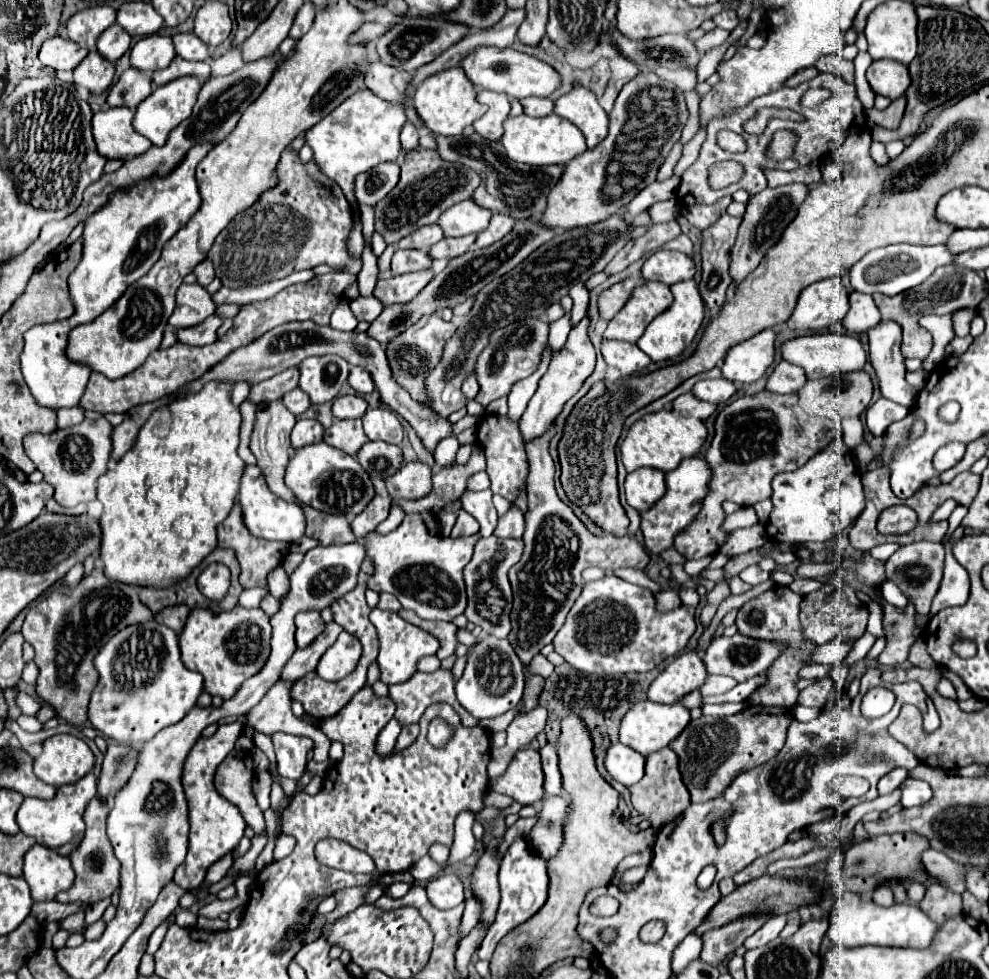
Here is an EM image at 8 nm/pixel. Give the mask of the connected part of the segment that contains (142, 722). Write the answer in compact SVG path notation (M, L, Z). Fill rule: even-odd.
M156 620L132 624L114 634L96 654L98 682L90 696L90 722L120 744L152 740L162 728L182 720L202 692L202 674L186 670L180 660L178 634Z

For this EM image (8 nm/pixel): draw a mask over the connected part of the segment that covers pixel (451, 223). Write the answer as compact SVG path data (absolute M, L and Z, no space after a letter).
M464 200L454 204L440 216L440 226L444 236L466 236L466 234L480 234L488 228L492 212L478 206L474 200Z

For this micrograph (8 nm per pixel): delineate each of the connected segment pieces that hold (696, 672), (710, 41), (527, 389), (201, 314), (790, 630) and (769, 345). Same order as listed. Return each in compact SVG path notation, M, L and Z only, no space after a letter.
M684 652L676 656L650 684L648 698L658 704L676 704L680 698L696 688L700 688L706 680L708 672L702 664L702 656L698 652Z
M714 28L712 32L708 32L706 36L702 36L702 38L696 40L694 44L696 44L696 48L698 48L700 52L706 52L706 50L710 50L710 48L714 48L714 46L724 44L724 42L728 40L728 36L730 36L730 32L726 32L726 30L722 30L722 28Z
M546 348L546 352L544 352L544 356L542 356L540 368L538 368L532 376L528 376L526 380L522 380L518 386L514 386L514 388L512 388L512 392L510 392L510 396L508 396L508 406L510 406L508 420L516 422L516 420L522 416L522 412L526 410L528 400L530 400L530 398L532 398L532 394L536 392L538 380L542 378L542 374L546 372L546 368L548 368L548 348Z
M182 284L176 292L176 308L170 316L170 324L174 328L186 328L204 322L210 314L214 314L216 304L212 302L206 288L200 284Z
M776 586L774 590L768 590L760 594L758 598L752 598L746 602L736 616L736 628L740 634L750 636L750 638L762 638L762 640L782 640L782 642L796 642L804 640L800 634L800 624L798 624L798 612L800 612L800 600L796 592L784 586Z
M762 330L756 336L732 346L720 366L722 378L734 382L736 386L762 378L774 362L774 338L776 334L772 330Z

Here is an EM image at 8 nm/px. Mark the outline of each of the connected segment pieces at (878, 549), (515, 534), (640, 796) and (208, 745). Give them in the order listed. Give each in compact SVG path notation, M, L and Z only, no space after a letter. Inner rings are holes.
M882 544L882 546L874 546L874 548L870 548L868 554L870 554L872 558L884 562L884 560L888 560L890 554L894 554L896 550L898 550L898 544Z
M514 503L507 514L500 517L494 535L500 538L522 538L525 530L524 515ZM518 522L518 524L514 524Z
M662 748L658 752L652 752L646 756L646 772L638 784L632 784L630 788L632 806L648 816L652 820L652 828L662 828L664 824L676 820L688 806L690 806L690 794L682 782L682 776L678 772L678 756L670 748Z
M242 722L220 726L214 736L198 738L198 742L194 744L194 748L188 752L188 756L184 760L182 788L184 788L186 800L188 800L190 834L188 834L188 854L186 854L186 860L182 862L182 866L178 866L178 870L174 872L174 882L188 892L196 890L202 884L206 870L214 862L224 858L228 852L232 852L244 836L246 822L244 822L240 810L234 804L230 804L228 800L224 800L216 792L214 782L212 782L216 766L228 756L228 752L234 750L234 744L236 744L238 736L242 734L242 730L244 730Z

